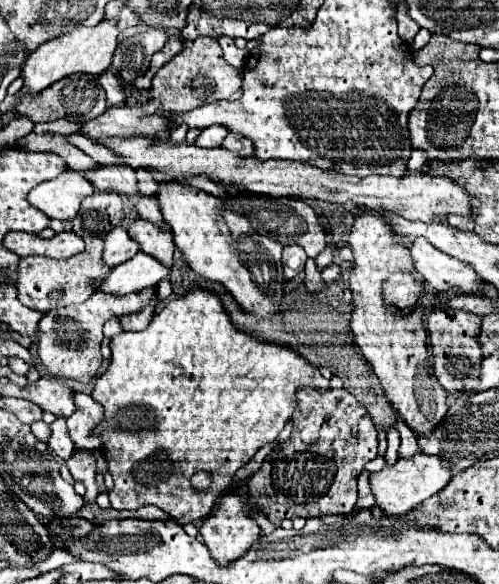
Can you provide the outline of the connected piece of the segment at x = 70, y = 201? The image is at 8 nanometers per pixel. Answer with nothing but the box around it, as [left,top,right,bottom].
[28,170,94,220]

